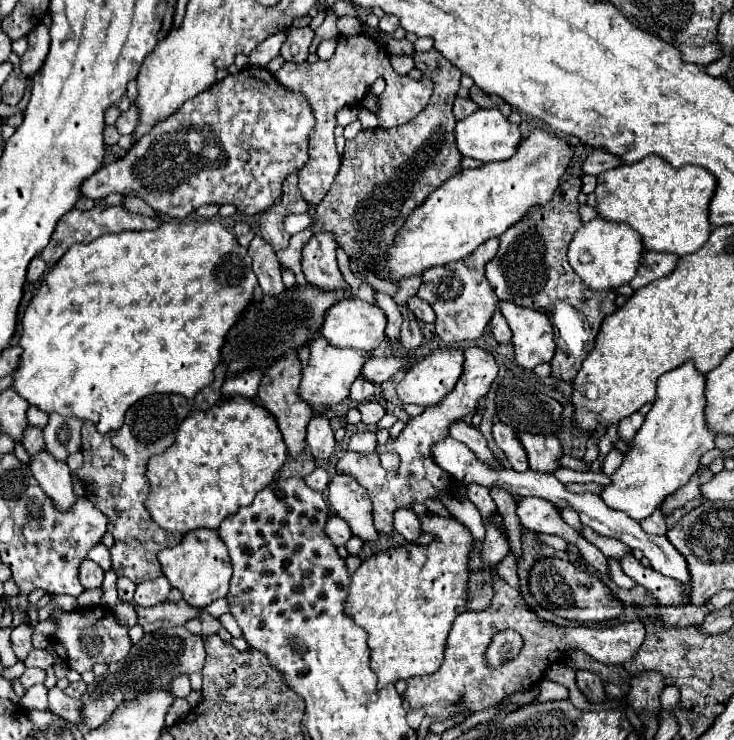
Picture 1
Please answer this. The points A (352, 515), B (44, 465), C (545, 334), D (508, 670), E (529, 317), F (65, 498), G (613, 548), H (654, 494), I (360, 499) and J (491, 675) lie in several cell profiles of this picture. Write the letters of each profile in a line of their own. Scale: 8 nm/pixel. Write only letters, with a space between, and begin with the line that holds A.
A I
B F
C E
D J
G
H

